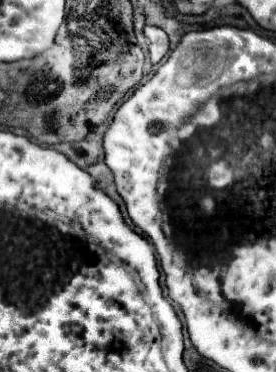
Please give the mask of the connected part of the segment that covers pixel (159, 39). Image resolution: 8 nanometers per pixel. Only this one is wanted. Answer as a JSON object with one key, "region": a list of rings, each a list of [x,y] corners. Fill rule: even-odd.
{"region":[[[145,26],[145,36],[149,40],[149,58],[151,58],[151,64],[157,64],[165,58],[167,50],[169,50],[169,38],[167,34],[157,28],[157,26]]]}

